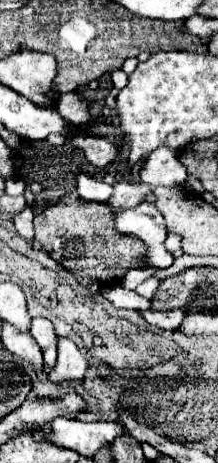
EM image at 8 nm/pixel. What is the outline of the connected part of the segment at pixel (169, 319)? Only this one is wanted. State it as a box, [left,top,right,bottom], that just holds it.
[143,310,187,330]

